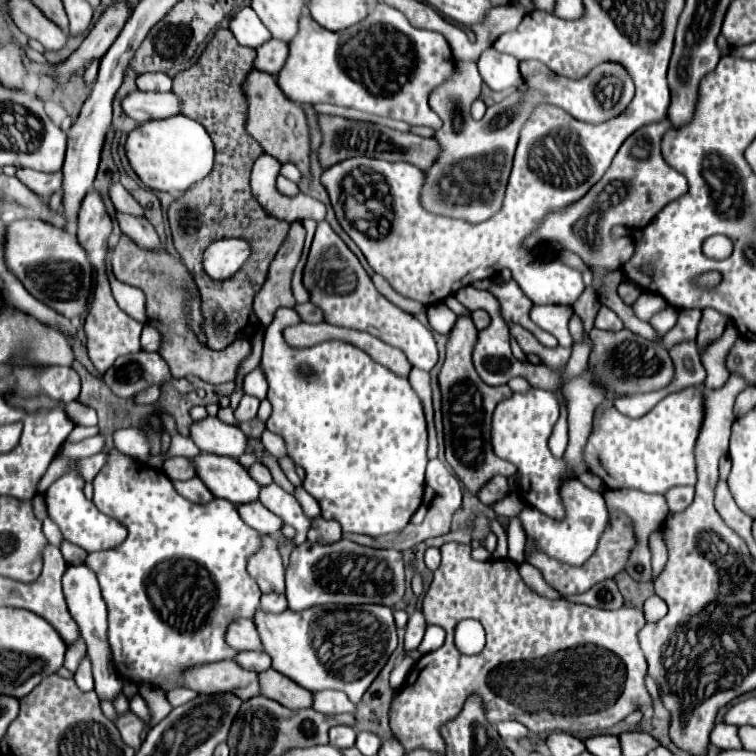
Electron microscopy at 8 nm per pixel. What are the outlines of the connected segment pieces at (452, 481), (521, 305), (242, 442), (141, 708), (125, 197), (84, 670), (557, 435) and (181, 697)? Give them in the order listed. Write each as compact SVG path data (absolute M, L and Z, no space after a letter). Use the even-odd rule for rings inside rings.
M429 465L427 467L427 473L425 473L425 483L435 491L435 497L427 509L427 515L423 519L421 525L417 525L415 529L411 529L411 525L407 525L403 531L399 533L389 533L389 535L381 535L381 537L369 537L369 535L351 535L349 539L359 543L359 545L365 545L365 547L379 547L379 549L411 549L413 545L429 539L429 537L439 537L439 535L445 535L449 533L451 529L451 519L453 519L453 513L461 507L461 499L463 499L463 493L461 493L461 483L459 479L445 467L445 465Z
M509 281L509 283L501 285L501 287L495 285L495 283L491 283L491 285L489 285L489 291L497 295L497 299L499 299L499 303L501 303L501 315L503 315L503 319L505 319L507 323L519 323L519 325L523 325L523 327L525 327L527 331L531 331L531 333L539 339L539 343L545 345L545 347L555 347L555 345L557 345L557 341L555 341L555 337L553 337L551 333L543 331L541 327L537 327L537 325L531 321L529 311L531 311L531 307L533 307L533 301L521 291L521 287L519 287L515 281Z
M205 417L191 423L189 437L201 451L233 459L239 459L247 447L247 435L237 425L223 423L219 417Z
M141 695L131 697L129 705L131 705L131 711L133 711L137 717L141 717L145 723L149 721L149 707L147 707L147 703L143 701L143 697L141 697Z
M113 183L113 185L109 187L109 199L113 201L113 205L115 205L117 211L131 213L131 215L143 215L143 213L141 213L141 207L137 205L137 201L123 189L121 183Z
M81 659L81 663L79 663L73 679L75 679L77 687L81 687L83 691L91 691L93 689L93 673L91 673L89 659Z
M565 403L561 405L561 417L553 429L553 435L549 439L549 449L553 453L553 457L563 457L565 453L565 447L567 447L567 409L565 409Z
M171 689L167 691L167 701L173 705L173 707L179 707L187 701L191 701L193 697L197 697L197 693L193 693L191 689Z

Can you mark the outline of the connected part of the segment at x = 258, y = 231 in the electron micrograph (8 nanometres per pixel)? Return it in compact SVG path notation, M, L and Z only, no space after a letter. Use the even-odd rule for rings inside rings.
M217 29L201 57L195 65L191 65L187 71L181 71L173 77L173 93L181 101L181 113L185 117L191 117L199 121L215 145L215 165L213 171L193 187L189 187L183 197L175 199L169 205L169 225L171 235L177 253L181 255L181 261L193 275L199 295L201 295L201 315L203 323L201 329L207 337L209 349L225 349L231 341L243 337L247 329L251 329L251 315L253 315L253 299L257 291L261 289L269 263L273 261L277 249L281 247L289 223L277 221L275 217L267 215L257 199L251 195L249 187L249 173L253 167L253 161L263 153L261 145L245 133L245 115L247 115L247 101L241 93L241 83L245 81L245 75L253 69L253 57L255 49L237 45L233 33L229 29ZM225 237L239 237L245 239L251 245L251 257L245 261L245 265L227 281L215 281L207 277L201 265L203 251L211 241L225 239ZM217 309L223 309L229 323L223 331L211 329L211 317Z

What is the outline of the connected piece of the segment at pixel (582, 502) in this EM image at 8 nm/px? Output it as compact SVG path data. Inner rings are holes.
M569 479L563 483L561 487L561 503L565 509L565 517L563 519L551 519L545 513L541 513L535 507L525 507L519 513L519 519L523 523L523 529L527 533L527 537L537 541L537 547L547 553L549 557L569 563L569 565L583 565L595 551L595 545L607 525L607 507L605 507L605 499L599 491L593 491L589 487L585 487L579 479Z

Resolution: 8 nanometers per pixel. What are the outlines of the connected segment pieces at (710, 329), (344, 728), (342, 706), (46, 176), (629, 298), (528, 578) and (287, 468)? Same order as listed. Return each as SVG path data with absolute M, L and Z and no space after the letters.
M703 309L703 317L697 331L697 345L699 349L705 349L709 343L719 339L725 331L725 315L721 315L715 309Z
M337 725L329 731L329 737L331 737L331 745L337 747L337 749L345 749L345 747L353 747L355 745L355 737L357 737L357 731L349 725Z
M317 691L313 693L311 707L323 715L337 715L337 713L353 713L355 703L351 703L349 697L341 691Z
M17 169L15 177L29 187L35 195L49 199L53 193L57 193L61 189L61 171L57 173L39 173L33 169Z
M625 281L625 283L619 285L619 297L621 297L627 305L633 305L635 299L639 297L639 293L641 293L641 287L635 285L635 283L631 283L631 281Z
M521 563L519 565L519 575L521 575L521 579L525 581L525 585L529 589L533 589L535 593L539 593L541 597L547 597L547 599L559 599L561 595L557 591L553 591L539 573L541 571L537 571L535 567L531 567L529 563Z
M281 457L281 459L279 459L279 465L281 465L283 473L287 475L287 479L289 479L293 485L301 485L301 479L299 479L297 473L295 473L295 463L293 463L291 457Z

